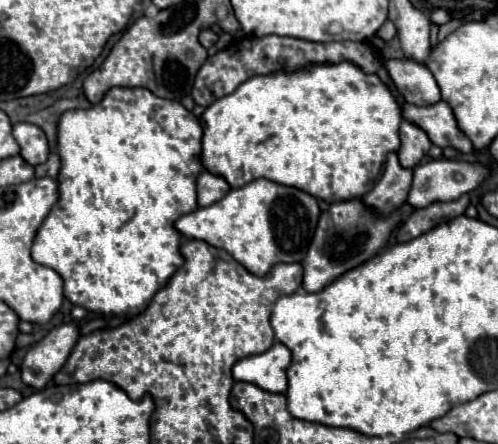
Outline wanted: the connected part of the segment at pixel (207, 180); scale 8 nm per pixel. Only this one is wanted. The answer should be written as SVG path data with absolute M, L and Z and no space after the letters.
M208 171L200 173L196 185L198 185L198 205L200 207L216 203L218 199L222 199L222 195L226 195L226 191L230 191L230 185L222 177L212 175Z

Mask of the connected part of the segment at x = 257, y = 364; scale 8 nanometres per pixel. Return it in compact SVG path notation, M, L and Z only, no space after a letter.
M274 343L268 351L260 355L250 355L240 359L234 365L232 375L236 381L254 383L264 391L286 393L288 387L286 371L290 363L292 363L292 353L288 351L288 347L282 343Z

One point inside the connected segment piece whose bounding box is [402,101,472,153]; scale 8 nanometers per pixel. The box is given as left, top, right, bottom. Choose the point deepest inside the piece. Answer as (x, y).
(437, 120)

